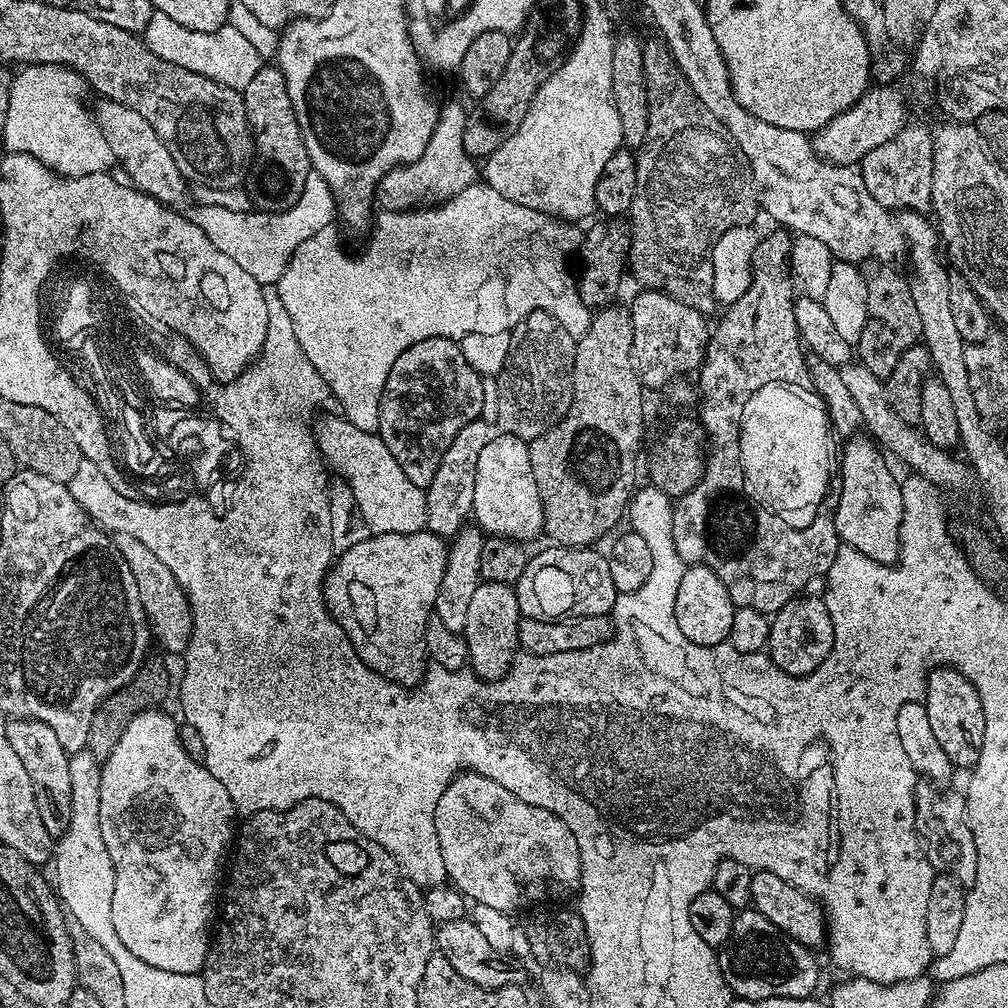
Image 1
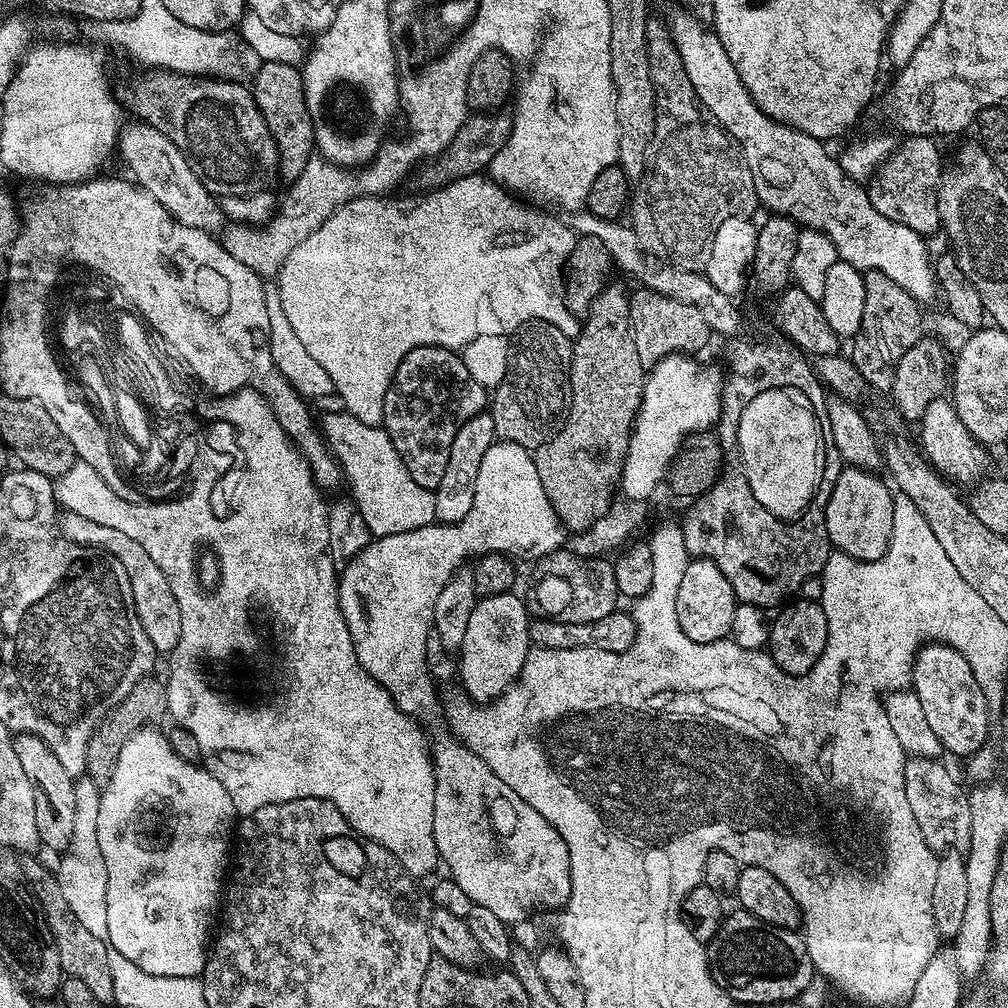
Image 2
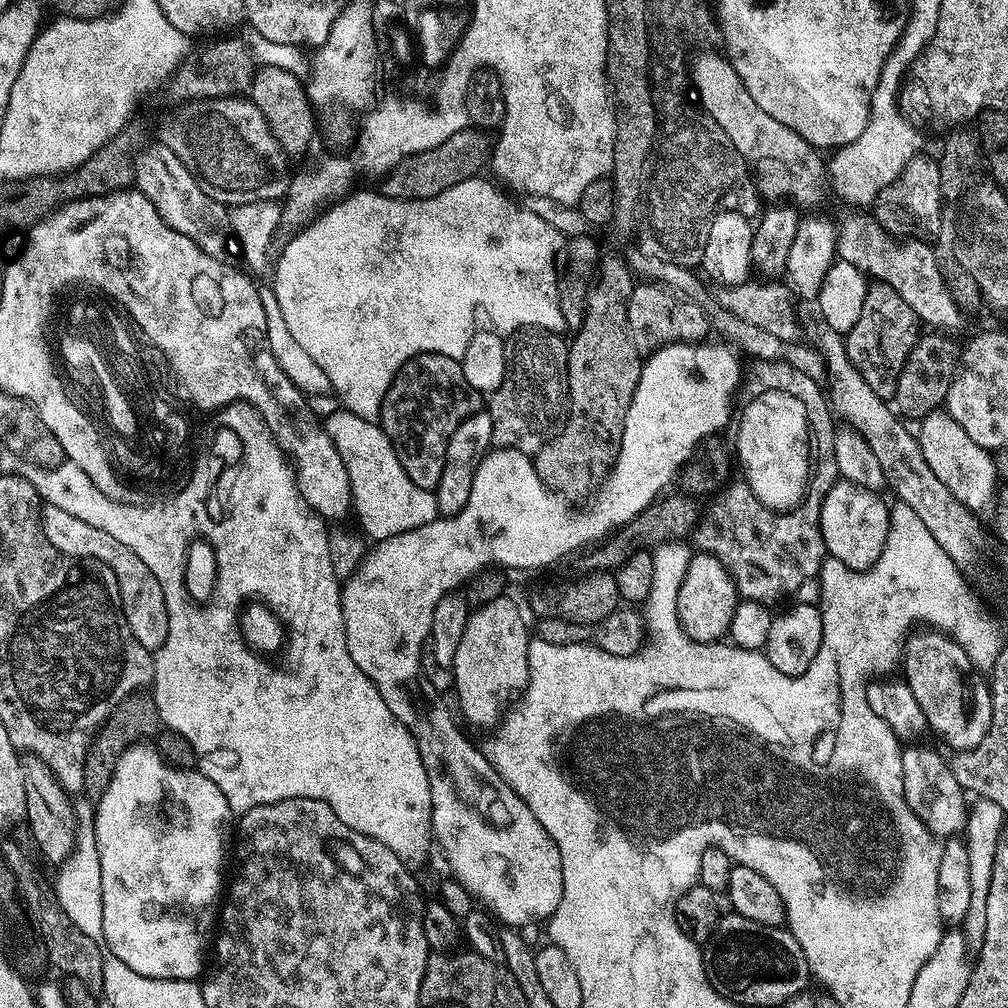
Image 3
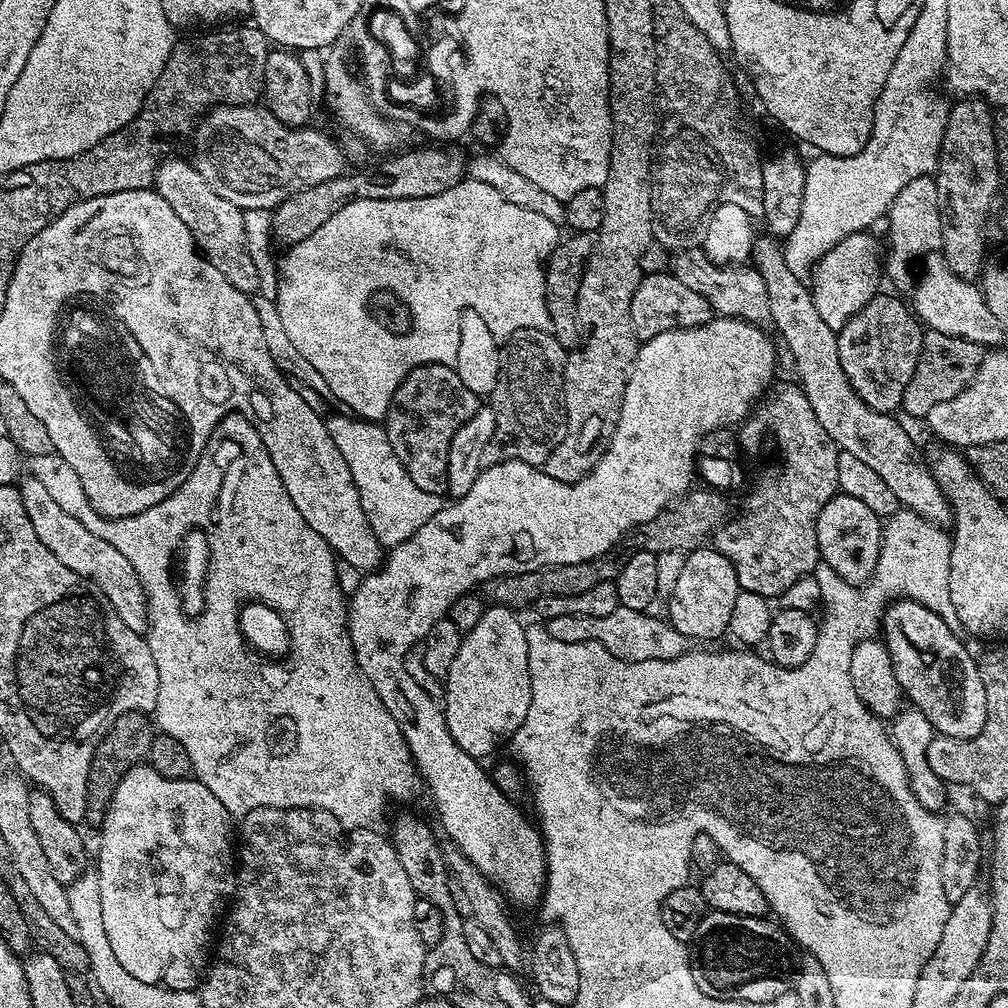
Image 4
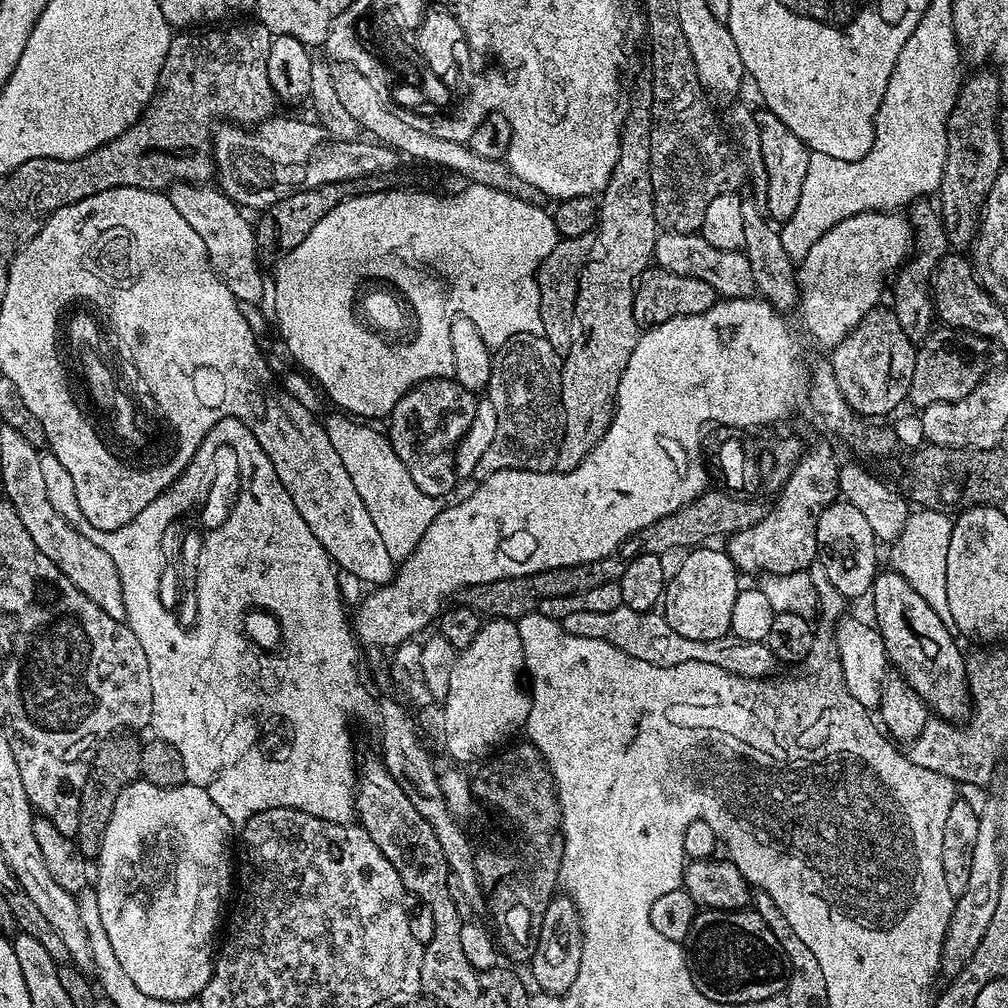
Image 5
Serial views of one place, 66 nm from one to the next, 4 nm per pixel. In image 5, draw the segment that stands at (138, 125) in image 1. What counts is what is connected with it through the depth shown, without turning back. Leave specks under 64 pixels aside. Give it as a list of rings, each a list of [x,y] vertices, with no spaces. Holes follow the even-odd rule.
[[[173,184],[167,189],[166,195],[174,210],[178,210],[178,214],[182,214],[190,226],[194,226],[194,234],[202,238],[204,254],[216,271],[216,277],[226,285],[230,294],[234,294],[240,302],[259,305],[266,276],[263,271],[260,272],[260,264],[256,261],[258,249],[253,221],[244,217],[247,215],[230,197],[212,186]]]

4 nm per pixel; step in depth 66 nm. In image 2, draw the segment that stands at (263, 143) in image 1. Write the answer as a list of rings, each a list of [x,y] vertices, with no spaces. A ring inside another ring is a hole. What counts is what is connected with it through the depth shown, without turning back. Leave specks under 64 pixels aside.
[[[263,62],[251,77],[250,91],[276,143],[280,155],[280,180],[293,182],[314,156],[312,119],[306,110],[301,69],[284,62]]]

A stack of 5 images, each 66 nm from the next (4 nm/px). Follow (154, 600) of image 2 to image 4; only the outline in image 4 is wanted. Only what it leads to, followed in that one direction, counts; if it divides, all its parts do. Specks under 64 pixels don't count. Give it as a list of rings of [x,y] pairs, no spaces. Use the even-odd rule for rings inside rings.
[[[56,502],[48,504],[48,508],[32,508],[32,516],[36,516],[34,534],[41,539],[42,544],[64,566],[89,580],[130,630],[143,635],[148,627],[148,599],[130,560],[111,546],[110,542],[90,532],[82,522],[66,513]]]

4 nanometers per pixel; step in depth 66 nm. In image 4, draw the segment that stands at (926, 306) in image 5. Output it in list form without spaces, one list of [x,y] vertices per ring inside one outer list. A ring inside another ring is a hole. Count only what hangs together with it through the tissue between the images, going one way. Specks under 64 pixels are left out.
[[[919,176],[914,182],[908,182],[902,188],[898,198],[890,205],[886,213],[888,220],[888,236],[892,239],[892,249],[887,249],[886,259],[882,264],[882,272],[900,294],[911,293],[916,287],[917,273],[914,269],[918,262],[931,252],[942,249],[942,218],[938,210],[938,190],[932,176]],[[916,264],[916,265],[915,265]],[[912,267],[913,272],[912,272]]]

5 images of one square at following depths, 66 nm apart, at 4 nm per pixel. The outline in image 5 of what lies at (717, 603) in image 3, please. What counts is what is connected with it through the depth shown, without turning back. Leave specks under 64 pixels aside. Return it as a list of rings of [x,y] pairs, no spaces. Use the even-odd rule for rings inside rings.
[[[697,546],[688,552],[686,562],[666,584],[662,597],[662,615],[670,630],[678,630],[682,638],[713,640],[729,635],[732,630],[734,602],[742,591],[741,577],[727,551],[712,546]]]

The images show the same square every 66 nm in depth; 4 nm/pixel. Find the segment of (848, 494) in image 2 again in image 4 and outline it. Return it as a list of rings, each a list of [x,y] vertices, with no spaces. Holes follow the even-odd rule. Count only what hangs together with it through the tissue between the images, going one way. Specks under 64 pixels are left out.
[[[837,494],[822,506],[817,522],[819,559],[828,564],[830,570],[834,570],[834,574],[838,574],[838,578],[857,586],[867,584],[876,572],[881,543],[881,517],[876,516],[874,510],[870,510],[870,506],[858,502],[858,498]]]

